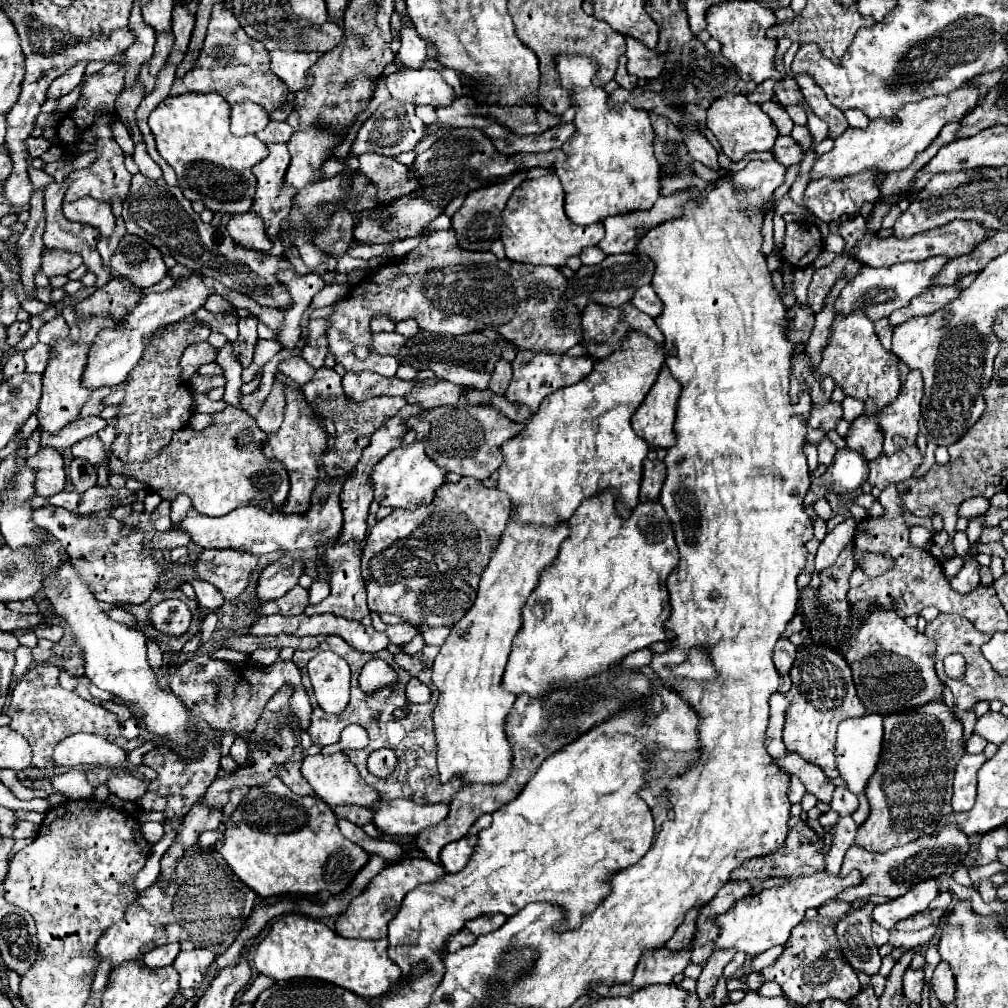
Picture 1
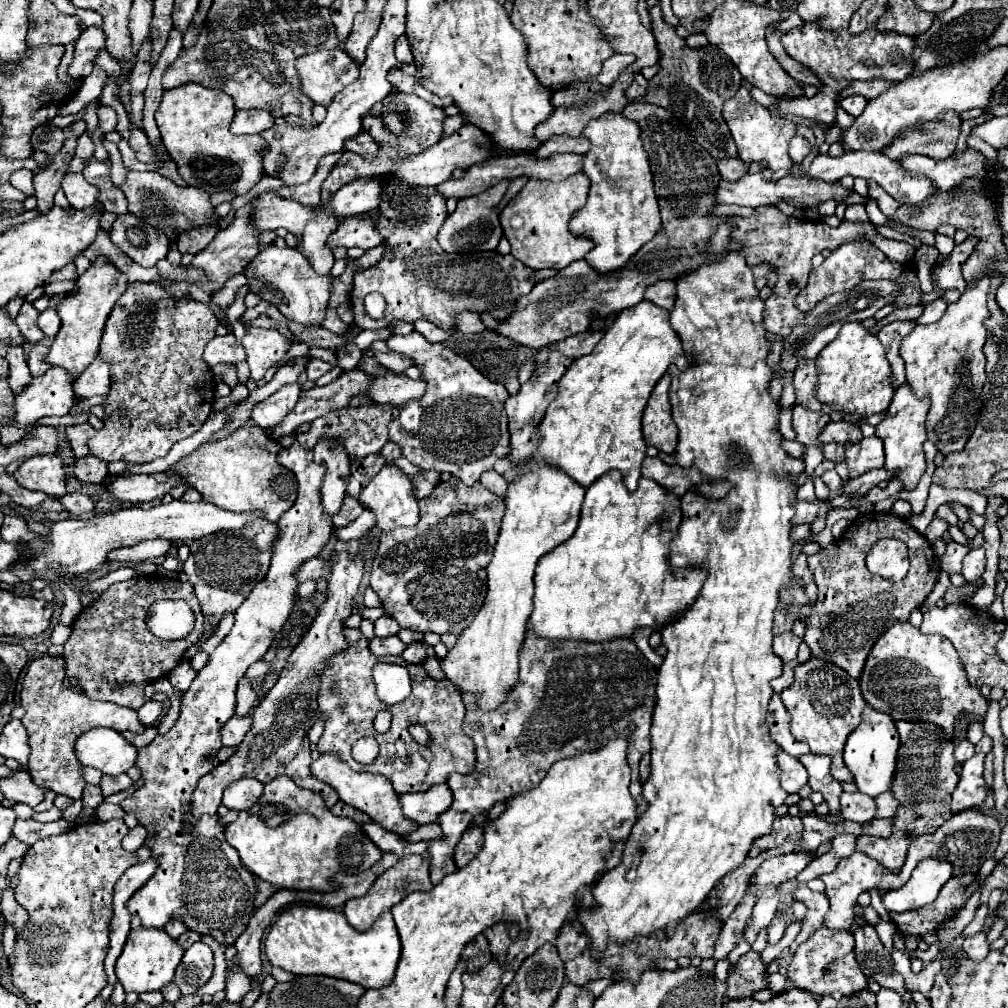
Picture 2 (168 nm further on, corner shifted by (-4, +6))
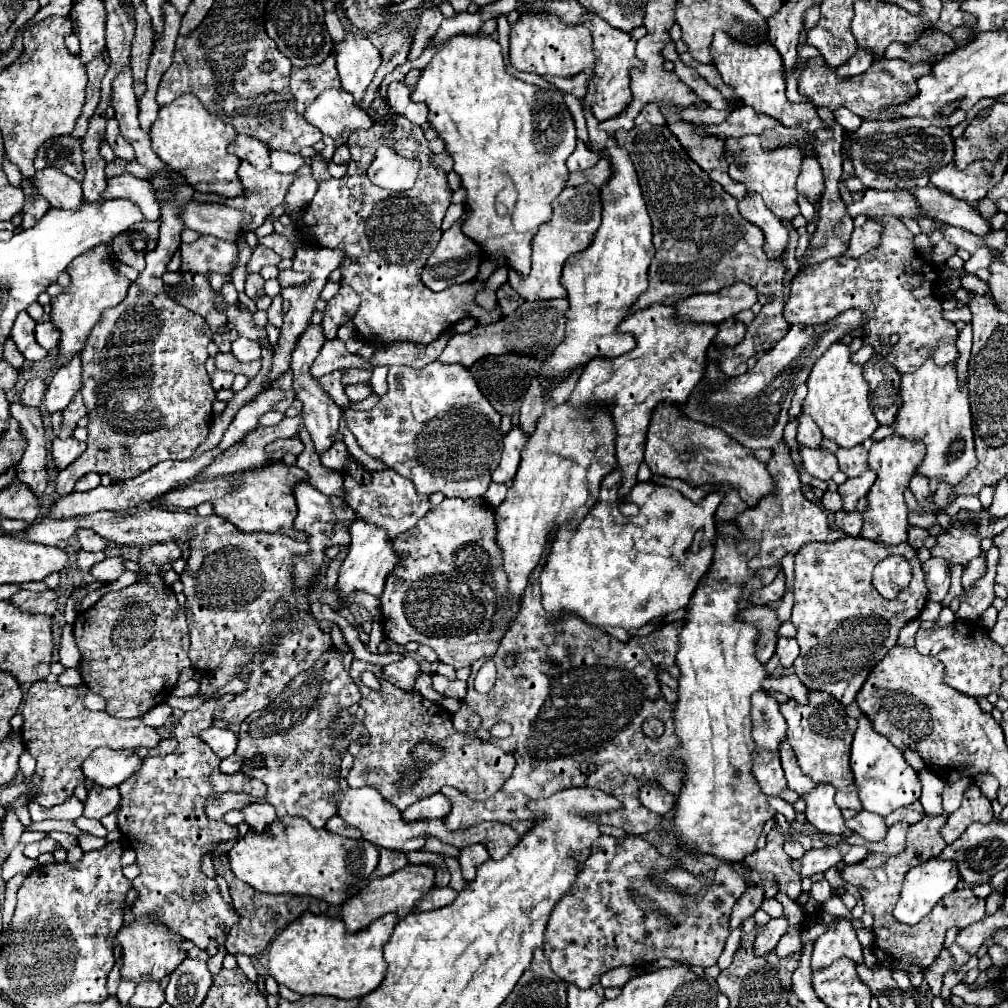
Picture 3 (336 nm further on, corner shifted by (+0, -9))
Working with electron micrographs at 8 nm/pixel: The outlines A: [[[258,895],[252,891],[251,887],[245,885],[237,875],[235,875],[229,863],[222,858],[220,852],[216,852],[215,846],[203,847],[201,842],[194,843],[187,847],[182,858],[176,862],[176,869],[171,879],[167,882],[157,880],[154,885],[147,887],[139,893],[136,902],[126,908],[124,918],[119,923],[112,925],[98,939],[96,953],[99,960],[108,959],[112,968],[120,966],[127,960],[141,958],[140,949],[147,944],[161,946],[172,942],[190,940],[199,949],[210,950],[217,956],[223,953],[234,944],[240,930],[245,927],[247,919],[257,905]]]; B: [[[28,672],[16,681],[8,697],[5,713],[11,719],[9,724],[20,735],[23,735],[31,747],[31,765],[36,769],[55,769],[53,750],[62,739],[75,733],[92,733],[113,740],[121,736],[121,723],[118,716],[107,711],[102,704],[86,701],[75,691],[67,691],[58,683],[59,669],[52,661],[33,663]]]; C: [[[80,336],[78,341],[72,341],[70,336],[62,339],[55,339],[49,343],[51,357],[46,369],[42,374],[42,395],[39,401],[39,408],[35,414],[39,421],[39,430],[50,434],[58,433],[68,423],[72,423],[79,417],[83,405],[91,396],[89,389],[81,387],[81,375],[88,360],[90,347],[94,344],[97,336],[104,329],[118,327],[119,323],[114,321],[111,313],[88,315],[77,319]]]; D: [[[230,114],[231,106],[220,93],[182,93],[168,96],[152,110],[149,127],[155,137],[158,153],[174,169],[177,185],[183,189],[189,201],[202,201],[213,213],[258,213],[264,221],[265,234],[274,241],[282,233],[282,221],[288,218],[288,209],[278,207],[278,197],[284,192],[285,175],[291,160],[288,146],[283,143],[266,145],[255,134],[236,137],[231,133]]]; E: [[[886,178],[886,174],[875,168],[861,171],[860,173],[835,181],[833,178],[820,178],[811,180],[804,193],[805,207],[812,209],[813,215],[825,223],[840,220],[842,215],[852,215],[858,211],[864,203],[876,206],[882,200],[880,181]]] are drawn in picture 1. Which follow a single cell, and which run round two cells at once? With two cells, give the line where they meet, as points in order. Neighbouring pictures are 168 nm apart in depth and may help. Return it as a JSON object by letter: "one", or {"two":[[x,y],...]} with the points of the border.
{"A":"one","B":"one","C":"one","D":{"two":[[267,145],[268,154],[251,169],[256,182],[249,210]]},"E":"one"}

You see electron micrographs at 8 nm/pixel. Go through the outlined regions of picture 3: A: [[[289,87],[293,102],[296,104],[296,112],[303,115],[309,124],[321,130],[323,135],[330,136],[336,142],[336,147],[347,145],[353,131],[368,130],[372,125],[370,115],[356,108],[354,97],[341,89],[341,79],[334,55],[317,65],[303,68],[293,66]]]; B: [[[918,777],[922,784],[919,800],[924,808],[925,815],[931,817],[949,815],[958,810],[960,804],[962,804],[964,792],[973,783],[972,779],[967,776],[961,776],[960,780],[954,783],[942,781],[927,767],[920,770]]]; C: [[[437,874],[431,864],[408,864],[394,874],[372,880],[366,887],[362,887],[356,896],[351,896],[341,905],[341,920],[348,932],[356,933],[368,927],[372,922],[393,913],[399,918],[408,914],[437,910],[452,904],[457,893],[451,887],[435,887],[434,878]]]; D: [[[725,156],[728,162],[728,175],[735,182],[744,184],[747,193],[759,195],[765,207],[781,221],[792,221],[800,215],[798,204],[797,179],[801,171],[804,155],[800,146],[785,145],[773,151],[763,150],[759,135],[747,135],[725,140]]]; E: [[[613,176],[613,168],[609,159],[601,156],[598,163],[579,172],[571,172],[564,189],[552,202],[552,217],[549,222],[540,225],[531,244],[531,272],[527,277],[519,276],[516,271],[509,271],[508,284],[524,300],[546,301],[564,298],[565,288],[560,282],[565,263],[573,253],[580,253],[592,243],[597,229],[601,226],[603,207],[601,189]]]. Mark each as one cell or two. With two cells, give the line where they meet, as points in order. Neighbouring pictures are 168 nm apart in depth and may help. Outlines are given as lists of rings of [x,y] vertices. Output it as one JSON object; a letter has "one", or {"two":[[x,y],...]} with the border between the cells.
{"A":{"two":[[340,89],[330,88],[323,91],[306,108],[304,114]]},"B":{"two":[[945,781],[941,790],[941,806],[945,813]]},"C":{"two":[[434,887],[415,904],[412,908],[413,912]]},"D":"one","E":{"two":[[566,186],[588,182],[593,183],[600,189]]}}

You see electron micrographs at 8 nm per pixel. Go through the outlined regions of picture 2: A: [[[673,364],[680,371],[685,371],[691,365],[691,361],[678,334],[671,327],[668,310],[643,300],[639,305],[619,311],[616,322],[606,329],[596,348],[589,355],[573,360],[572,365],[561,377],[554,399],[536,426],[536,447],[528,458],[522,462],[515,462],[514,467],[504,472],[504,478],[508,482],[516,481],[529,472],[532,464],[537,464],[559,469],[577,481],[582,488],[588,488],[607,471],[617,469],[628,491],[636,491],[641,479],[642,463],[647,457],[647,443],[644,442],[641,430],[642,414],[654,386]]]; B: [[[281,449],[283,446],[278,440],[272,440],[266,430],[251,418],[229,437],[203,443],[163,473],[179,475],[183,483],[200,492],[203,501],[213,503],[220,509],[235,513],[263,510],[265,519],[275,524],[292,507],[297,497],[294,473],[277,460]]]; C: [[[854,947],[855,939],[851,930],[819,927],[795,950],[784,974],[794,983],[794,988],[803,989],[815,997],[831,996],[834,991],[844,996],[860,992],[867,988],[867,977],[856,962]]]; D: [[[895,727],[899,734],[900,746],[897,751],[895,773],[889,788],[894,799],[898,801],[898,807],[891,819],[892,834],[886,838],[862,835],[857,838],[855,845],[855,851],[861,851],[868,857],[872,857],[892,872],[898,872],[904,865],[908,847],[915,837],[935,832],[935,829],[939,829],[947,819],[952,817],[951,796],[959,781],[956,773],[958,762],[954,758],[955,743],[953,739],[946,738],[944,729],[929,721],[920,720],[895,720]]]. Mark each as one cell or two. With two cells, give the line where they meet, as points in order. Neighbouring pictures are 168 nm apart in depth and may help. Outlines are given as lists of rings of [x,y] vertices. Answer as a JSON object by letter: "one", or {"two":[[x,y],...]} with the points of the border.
{"A":"one","B":"one","C":"one","D":"one"}

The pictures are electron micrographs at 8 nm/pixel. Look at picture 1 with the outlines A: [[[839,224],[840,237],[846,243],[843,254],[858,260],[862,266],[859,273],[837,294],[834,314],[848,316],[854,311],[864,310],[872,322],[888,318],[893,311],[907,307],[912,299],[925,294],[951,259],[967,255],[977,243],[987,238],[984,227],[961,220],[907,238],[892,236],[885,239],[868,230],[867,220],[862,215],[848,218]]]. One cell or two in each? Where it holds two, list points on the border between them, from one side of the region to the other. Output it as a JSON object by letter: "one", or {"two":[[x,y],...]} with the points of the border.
{"A":{"two":[[951,258],[947,255],[934,255],[922,260],[895,262],[887,266],[862,265]]}}

